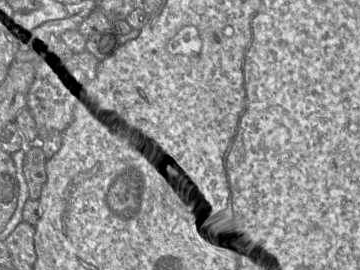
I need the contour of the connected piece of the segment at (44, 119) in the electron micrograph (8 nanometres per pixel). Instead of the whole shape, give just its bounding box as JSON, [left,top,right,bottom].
[27,58,80,140]

